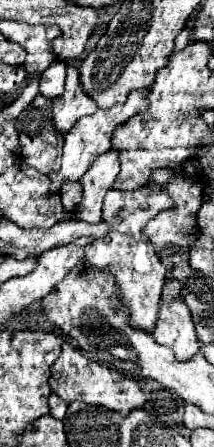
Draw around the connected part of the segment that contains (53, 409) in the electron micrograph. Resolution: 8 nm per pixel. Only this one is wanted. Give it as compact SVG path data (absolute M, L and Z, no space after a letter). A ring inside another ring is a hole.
M54 393L49 395L49 414L51 414L53 418L57 418L57 420L63 420L63 418L65 418L65 410L67 410L67 402L56 397L58 396Z

